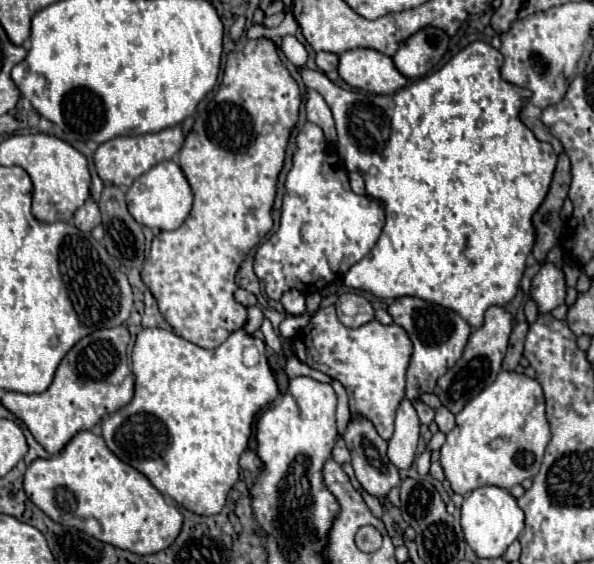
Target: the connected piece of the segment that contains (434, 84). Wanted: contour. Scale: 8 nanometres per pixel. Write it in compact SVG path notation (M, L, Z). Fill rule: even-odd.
M286 35L282 39L280 45L282 53L288 57L290 63L298 65L302 71L302 79L304 85L308 85L308 89L318 91L324 101L328 103L334 121L336 121L336 131L338 131L338 155L344 161L348 171L360 171L364 181L366 181L366 191L372 193L372 197L382 199L386 205L386 225L382 229L382 235L378 239L378 243L374 245L374 249L356 265L350 267L350 271L344 275L344 283L348 287L354 289L362 289L368 291L380 299L394 299L394 297L404 297L404 295L412 295L412 297L420 297L424 301L430 303L438 303L442 307L448 307L452 311L456 311L468 325L472 327L480 327L484 321L484 311L492 305L500 305L504 307L510 299L514 299L522 273L524 273L524 263L526 263L526 255L532 251L534 247L534 225L532 225L532 215L534 211L540 207L540 203L544 201L552 175L554 175L554 167L556 167L556 153L552 149L550 143L538 141L534 137L534 133L524 127L524 123L518 117L520 107L524 105L524 99L528 99L526 91L520 91L520 87L512 87L508 81L504 81L500 77L500 67L504 63L504 57L498 49L494 49L492 45L484 43L484 41L474 41L468 47L464 47L460 53L456 53L442 69L438 69L436 73L422 77L414 83L410 83L408 87L400 89L394 95L374 95L374 93L356 93L356 91L346 91L338 85L334 85L324 73L320 71L310 71L306 69L306 49L304 45L294 37L294 35Z

